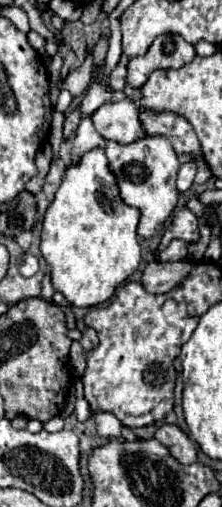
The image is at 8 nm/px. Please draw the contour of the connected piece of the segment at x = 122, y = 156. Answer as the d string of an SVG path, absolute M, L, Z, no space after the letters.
M86 116L76 132L76 138L72 140L72 164L80 160L80 156L96 146L102 146L106 150L106 156L110 160L110 168L118 180L120 186L120 196L128 206L134 206L140 210L140 224L138 224L138 234L142 238L152 238L158 228L168 220L172 210L176 208L178 202L178 190L176 190L176 176L178 176L178 156L172 148L172 144L164 136L148 136L142 138L134 144L118 144L112 140L102 138L94 124L92 118Z

